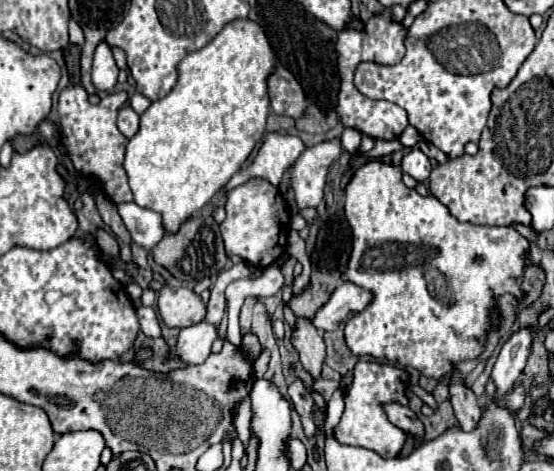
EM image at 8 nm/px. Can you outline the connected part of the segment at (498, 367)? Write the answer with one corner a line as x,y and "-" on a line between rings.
520,329
516,333
512,333
512,337
502,345
494,369
490,373
490,383
486,385
486,393
492,399
500,399
504,397
514,383
518,381
528,357
530,357
530,349
532,349
532,337
534,337
534,329

